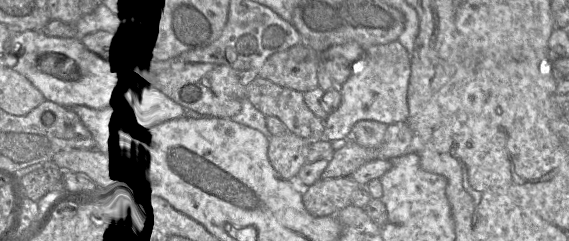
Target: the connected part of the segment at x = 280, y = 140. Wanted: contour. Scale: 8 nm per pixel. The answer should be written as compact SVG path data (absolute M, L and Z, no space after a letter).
M287 130L268 138L268 159L273 168L286 180L296 176L307 162L309 140Z

